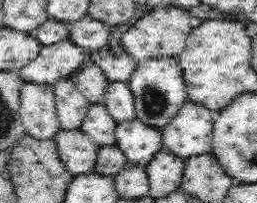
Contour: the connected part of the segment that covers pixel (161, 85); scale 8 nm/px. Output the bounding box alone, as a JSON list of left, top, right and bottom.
[128,57,189,130]

